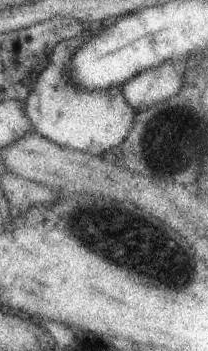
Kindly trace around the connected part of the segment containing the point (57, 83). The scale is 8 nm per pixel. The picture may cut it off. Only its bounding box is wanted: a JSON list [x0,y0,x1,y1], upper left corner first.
[25,25,136,156]

